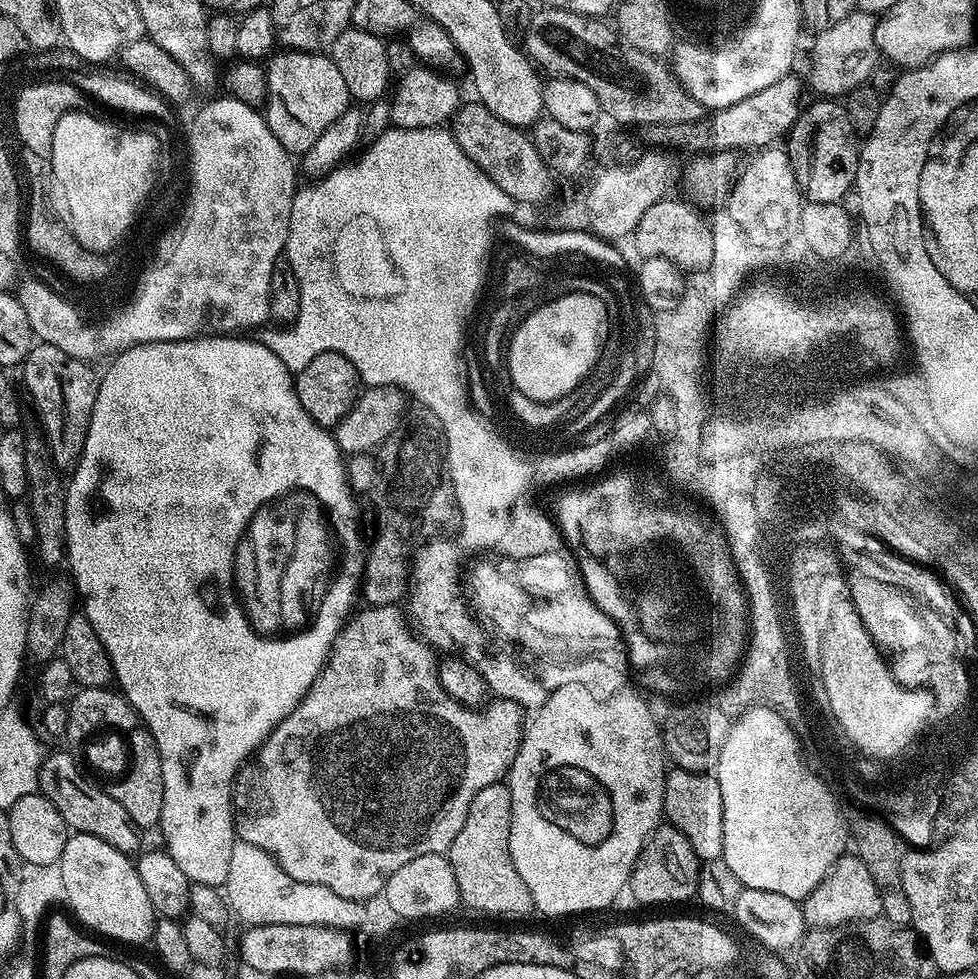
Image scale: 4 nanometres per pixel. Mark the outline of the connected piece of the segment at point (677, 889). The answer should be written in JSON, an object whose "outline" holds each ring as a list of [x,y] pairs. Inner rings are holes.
{"outline":[[[661,826],[648,837],[638,854],[632,875],[628,878],[627,891],[637,904],[682,904],[696,896],[700,877],[701,860],[694,854],[690,842],[682,838],[678,829]]]}

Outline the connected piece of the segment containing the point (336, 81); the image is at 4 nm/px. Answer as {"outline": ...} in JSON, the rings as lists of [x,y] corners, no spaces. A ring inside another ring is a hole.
{"outline":[[[284,50],[267,61],[266,71],[272,97],[266,104],[268,124],[331,124],[350,108],[346,82],[331,55]],[[275,96],[280,96],[280,104]]]}

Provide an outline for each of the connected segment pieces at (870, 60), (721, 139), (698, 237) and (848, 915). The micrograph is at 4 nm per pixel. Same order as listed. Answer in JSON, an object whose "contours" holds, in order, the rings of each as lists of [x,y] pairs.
{"contours":[[[[857,9],[846,18],[821,29],[812,48],[812,62],[810,64],[810,84],[817,91],[816,94],[826,98],[840,98],[847,92],[871,79],[873,71],[878,65],[875,51],[876,46],[876,21],[877,15]]],[[[796,74],[778,78],[774,86],[766,86],[766,90],[758,90],[758,94],[750,94],[750,98],[742,98],[742,102],[734,102],[730,106],[711,113],[712,149],[716,152],[731,152],[736,148],[752,148],[759,150],[775,145],[779,138],[787,137],[802,111],[800,104],[800,80]]],[[[660,199],[642,214],[641,221],[638,222],[634,233],[634,245],[644,258],[666,258],[682,270],[705,269],[714,255],[713,225],[708,220],[704,221],[700,217],[703,215],[691,203],[685,202],[683,199],[681,199],[682,201],[670,199]]],[[[845,854],[818,882],[815,890],[802,902],[804,923],[809,929],[838,928],[842,924],[855,924],[865,920],[875,920],[881,915],[880,891],[874,886],[874,878],[870,878],[870,870],[866,870],[860,857]]]]}

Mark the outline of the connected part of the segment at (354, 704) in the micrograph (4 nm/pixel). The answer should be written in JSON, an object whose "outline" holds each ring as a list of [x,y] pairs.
{"outline":[[[392,604],[362,608],[351,617],[353,620],[349,624],[343,625],[336,636],[335,643],[330,647],[332,654],[328,658],[328,665],[324,664],[319,669],[320,677],[299,700],[298,706],[294,706],[290,715],[278,722],[278,726],[264,739],[255,755],[237,772],[232,785],[232,822],[236,825],[236,835],[240,840],[269,852],[280,863],[282,870],[290,874],[290,878],[298,882],[326,886],[326,890],[334,890],[340,900],[357,902],[365,902],[371,896],[379,897],[390,874],[406,866],[406,862],[422,858],[422,854],[447,853],[454,838],[458,838],[458,830],[462,830],[462,822],[466,822],[466,814],[470,810],[470,802],[474,802],[474,794],[478,794],[478,790],[486,790],[486,786],[501,783],[507,777],[508,769],[512,767],[520,749],[520,740],[526,727],[525,709],[514,701],[496,698],[492,700],[493,704],[485,703],[479,708],[460,704],[450,694],[446,694],[440,681],[438,656],[435,656],[433,646],[414,631],[405,609],[403,612]]]}

